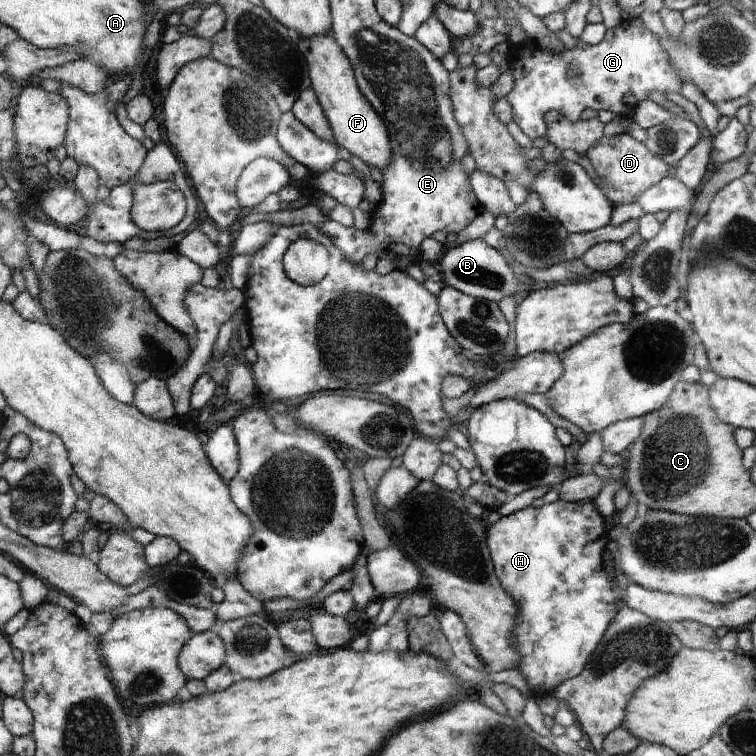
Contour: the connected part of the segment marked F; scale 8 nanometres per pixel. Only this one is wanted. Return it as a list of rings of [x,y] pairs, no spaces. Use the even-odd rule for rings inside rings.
[[[333,35],[300,38],[298,44],[307,59],[311,88],[333,130],[334,142],[362,158],[367,165],[372,164],[368,166],[376,166],[383,172],[392,158],[389,134],[384,122],[359,89],[348,55]]]

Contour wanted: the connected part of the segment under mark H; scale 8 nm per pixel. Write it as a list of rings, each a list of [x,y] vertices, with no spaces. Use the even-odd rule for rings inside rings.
[[[559,498],[554,502],[544,503],[539,508],[532,506],[521,508],[518,512],[500,517],[490,528],[487,545],[493,565],[496,567],[497,577],[502,578],[501,585],[506,586],[506,590],[510,590],[510,594],[514,594],[514,598],[518,598],[518,606],[522,606],[522,622],[518,622],[518,634],[514,634],[514,646],[516,646],[516,650],[522,650],[522,658],[526,658],[526,662],[522,662],[522,666],[518,665],[517,669],[526,679],[533,698],[546,696],[545,693],[548,695],[562,682],[577,677],[584,670],[594,649],[598,646],[598,642],[602,640],[604,633],[608,630],[610,621],[616,616],[616,612],[620,610],[620,607],[616,606],[616,602],[623,598],[623,590],[612,584],[610,576],[604,572],[604,566],[602,566],[602,552],[604,552],[604,548],[608,544],[608,538],[606,538],[607,528],[604,528],[602,517],[596,510],[595,501],[569,503]]]

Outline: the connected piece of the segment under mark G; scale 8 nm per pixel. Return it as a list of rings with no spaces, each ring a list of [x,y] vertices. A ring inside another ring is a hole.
[[[624,22],[607,29],[605,37],[595,45],[586,44],[579,37],[574,47],[562,45],[559,51],[553,51],[525,40],[510,43],[506,52],[515,85],[505,97],[512,103],[516,124],[532,141],[540,136],[546,138],[544,115],[548,111],[559,112],[572,122],[580,119],[585,109],[610,110],[616,117],[632,118],[640,102],[648,100],[651,91],[680,93],[682,88],[677,68],[659,36],[643,22]],[[571,64],[578,68],[579,78],[566,76]]]

